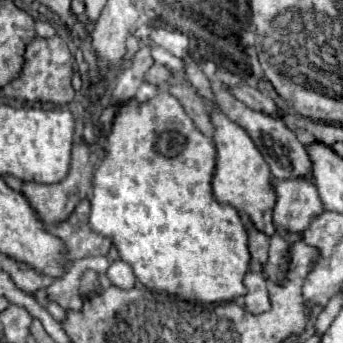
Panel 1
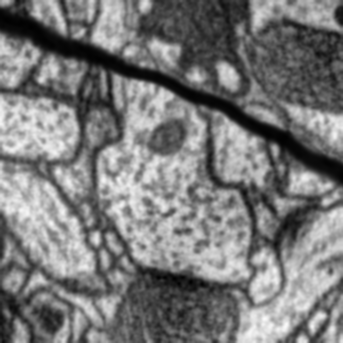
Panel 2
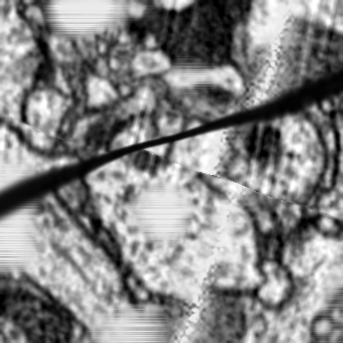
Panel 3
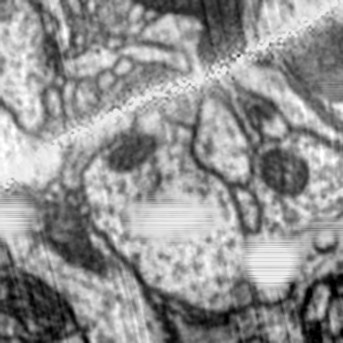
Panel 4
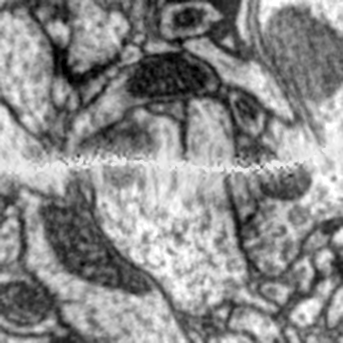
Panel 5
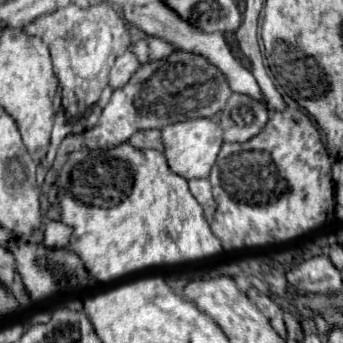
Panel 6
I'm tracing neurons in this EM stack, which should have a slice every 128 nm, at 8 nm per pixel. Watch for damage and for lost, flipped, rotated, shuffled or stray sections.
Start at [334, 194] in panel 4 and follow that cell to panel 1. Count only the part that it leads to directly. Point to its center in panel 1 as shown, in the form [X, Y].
[297, 200]

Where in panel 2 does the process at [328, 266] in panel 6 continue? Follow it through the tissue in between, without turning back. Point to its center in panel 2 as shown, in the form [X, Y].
[267, 284]

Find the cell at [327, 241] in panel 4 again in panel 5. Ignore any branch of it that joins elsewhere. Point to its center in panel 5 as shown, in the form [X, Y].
[326, 258]

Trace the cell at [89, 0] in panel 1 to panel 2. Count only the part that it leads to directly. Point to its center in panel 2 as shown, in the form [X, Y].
[81, 0]

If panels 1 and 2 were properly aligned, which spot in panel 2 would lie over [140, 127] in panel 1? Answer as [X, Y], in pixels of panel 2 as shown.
[148, 122]

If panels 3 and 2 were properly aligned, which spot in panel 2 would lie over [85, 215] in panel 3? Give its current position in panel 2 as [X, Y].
[86, 200]

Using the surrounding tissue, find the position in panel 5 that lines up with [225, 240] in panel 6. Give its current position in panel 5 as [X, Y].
[250, 226]

